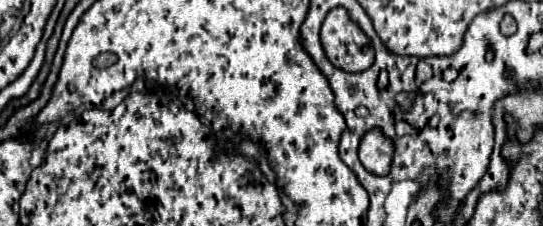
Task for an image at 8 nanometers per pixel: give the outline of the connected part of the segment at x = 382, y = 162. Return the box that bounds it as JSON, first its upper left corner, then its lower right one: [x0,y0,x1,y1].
[359,131,393,175]

